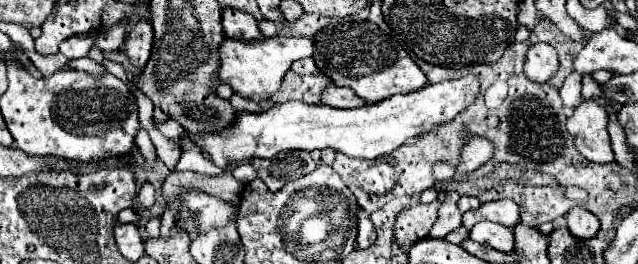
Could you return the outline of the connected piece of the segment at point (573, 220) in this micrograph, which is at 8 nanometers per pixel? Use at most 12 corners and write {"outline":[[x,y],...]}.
{"outline":[[586,208],[566,214],[568,230],[580,240],[594,238],[600,220]]}

